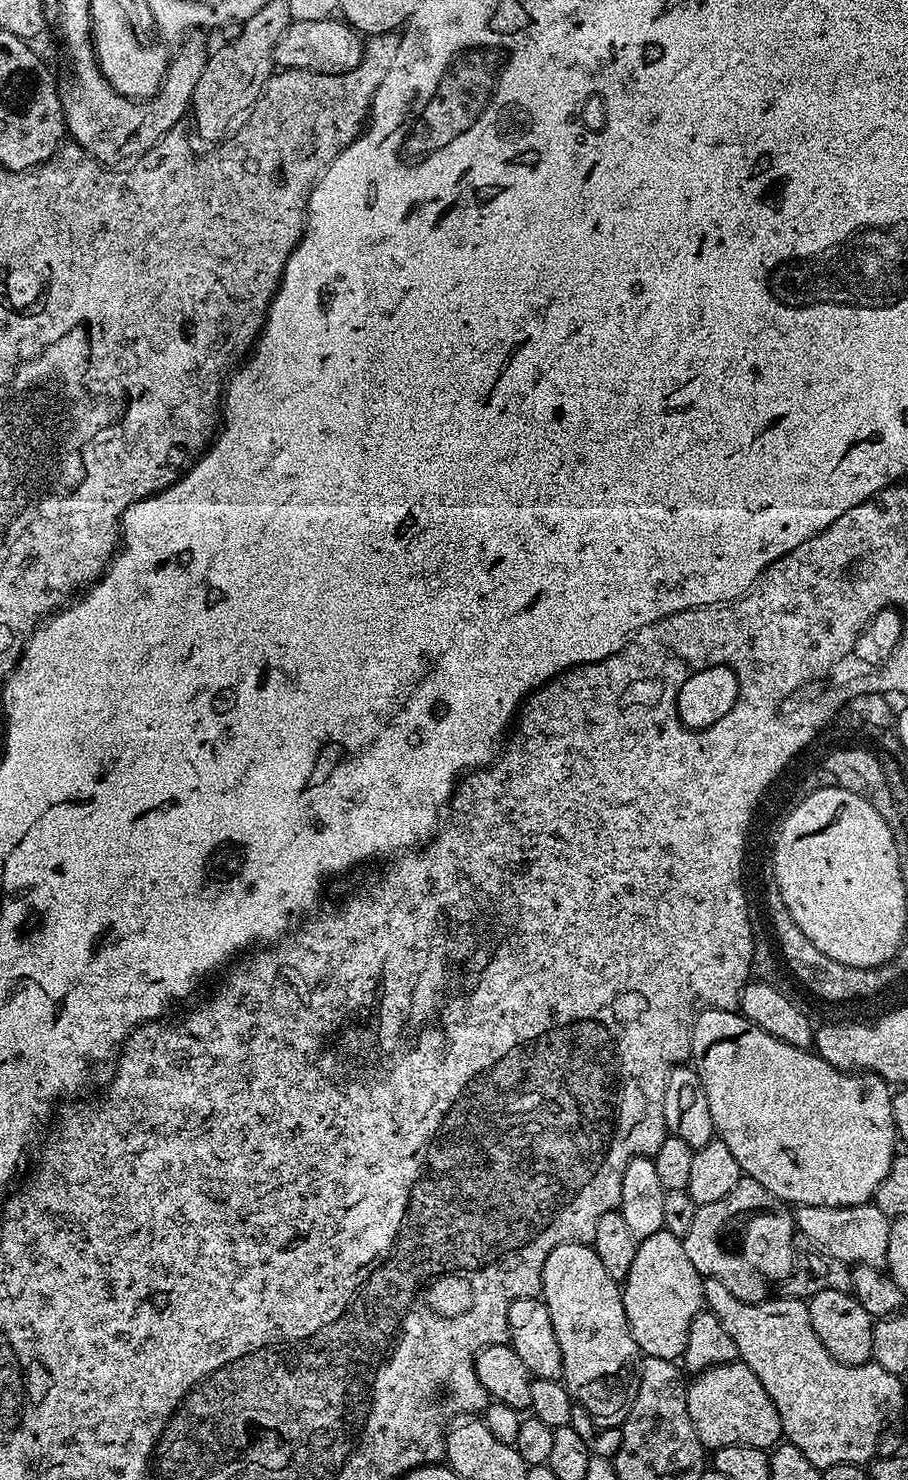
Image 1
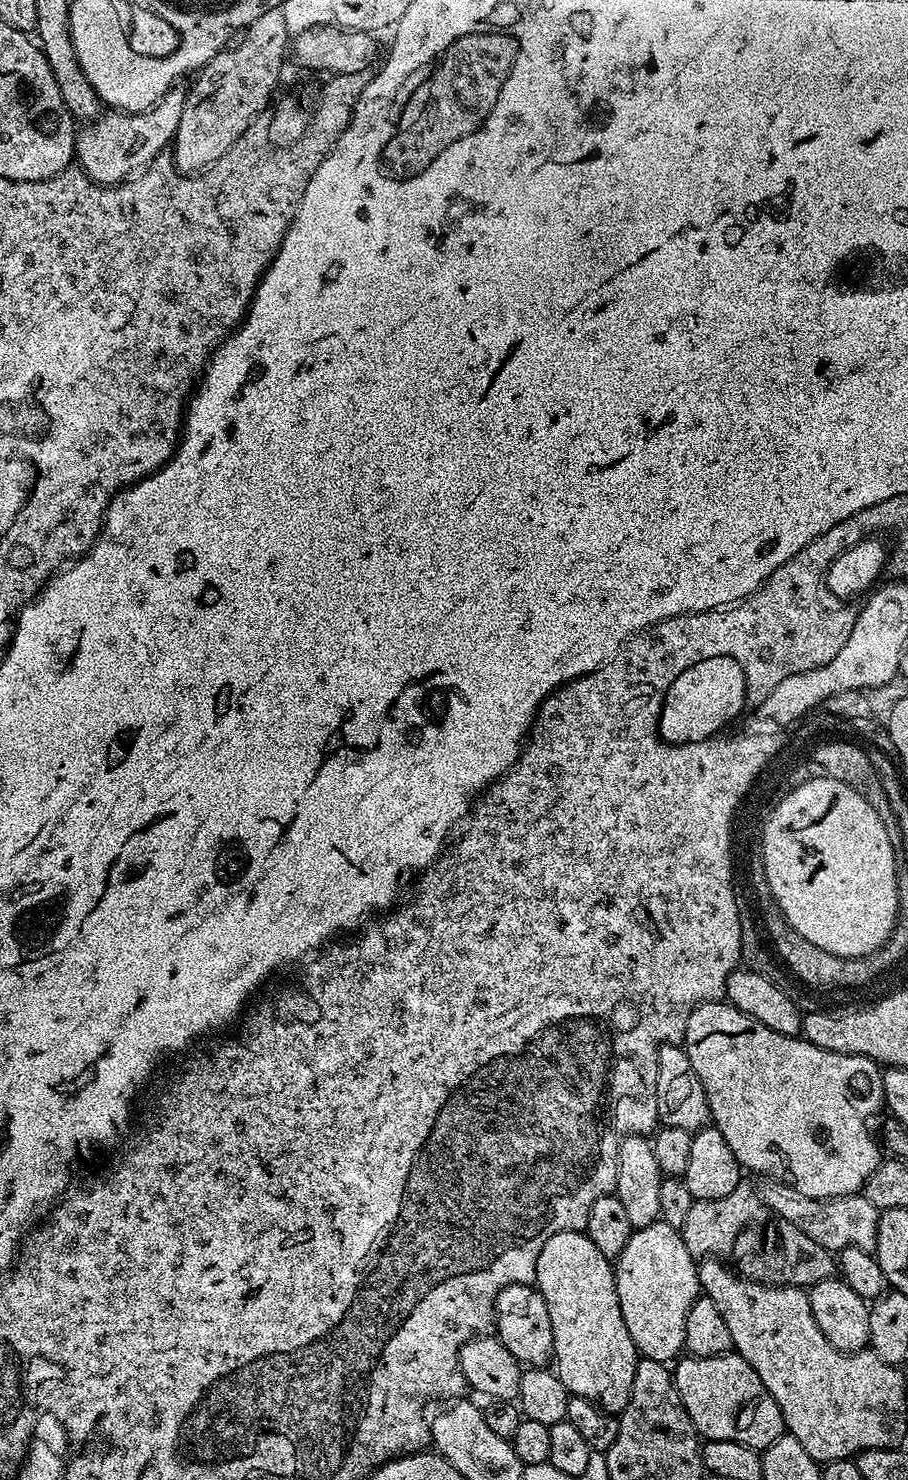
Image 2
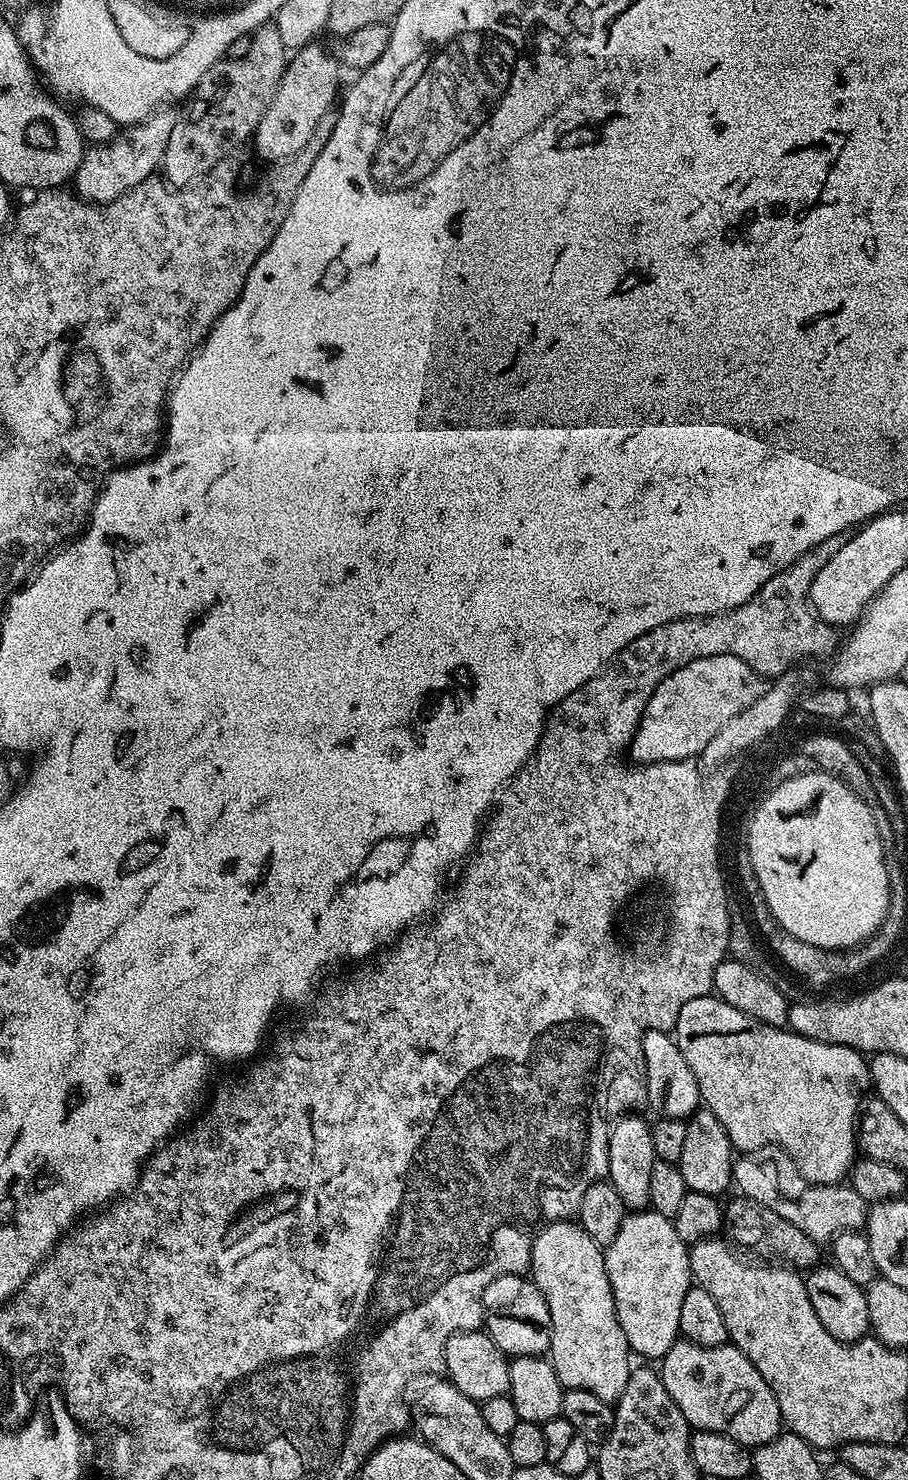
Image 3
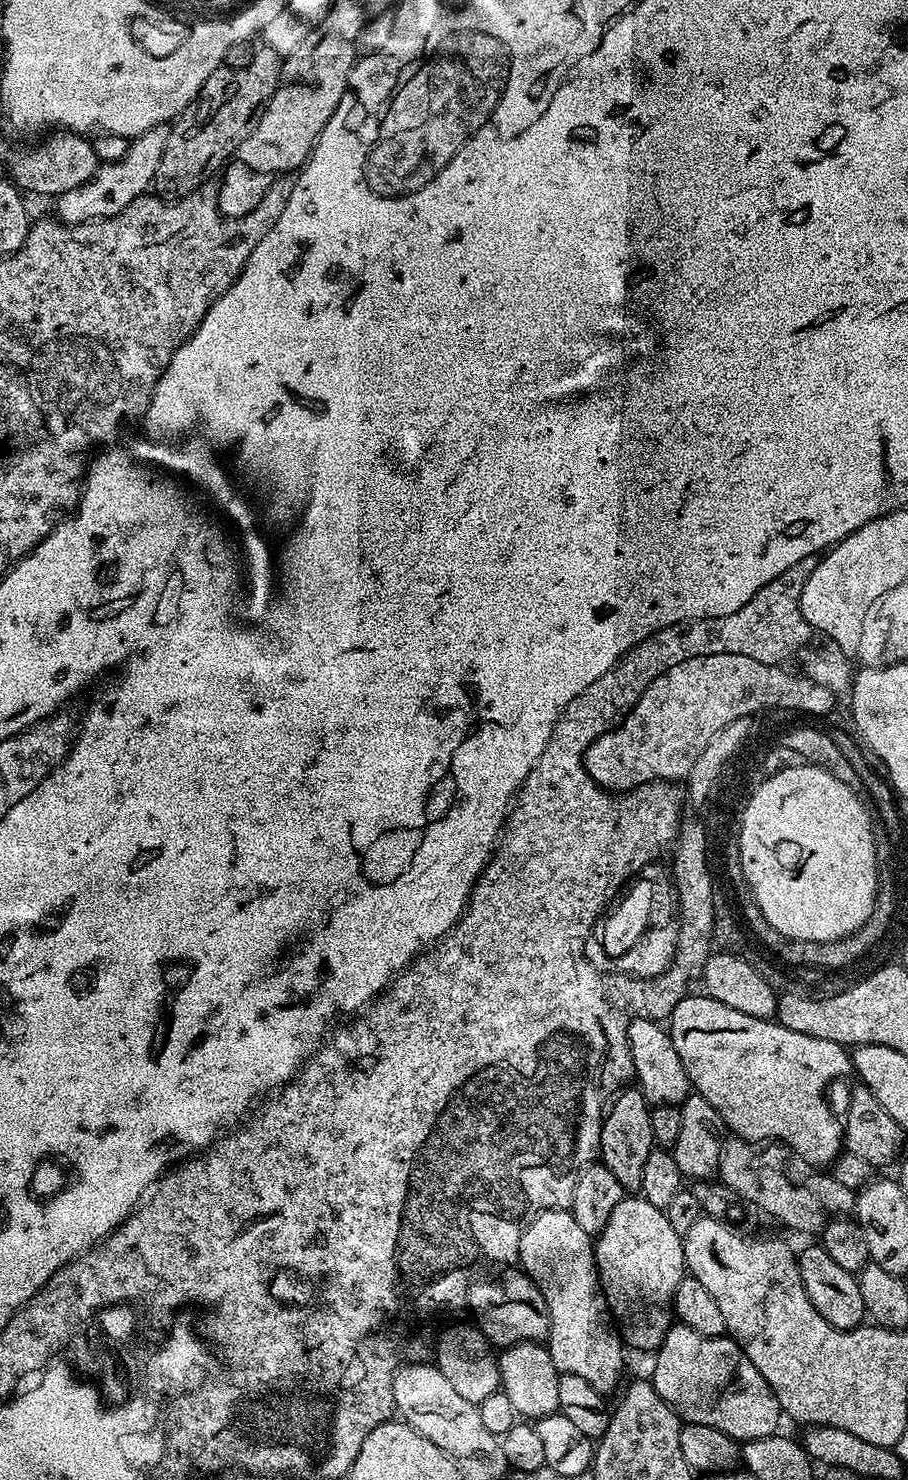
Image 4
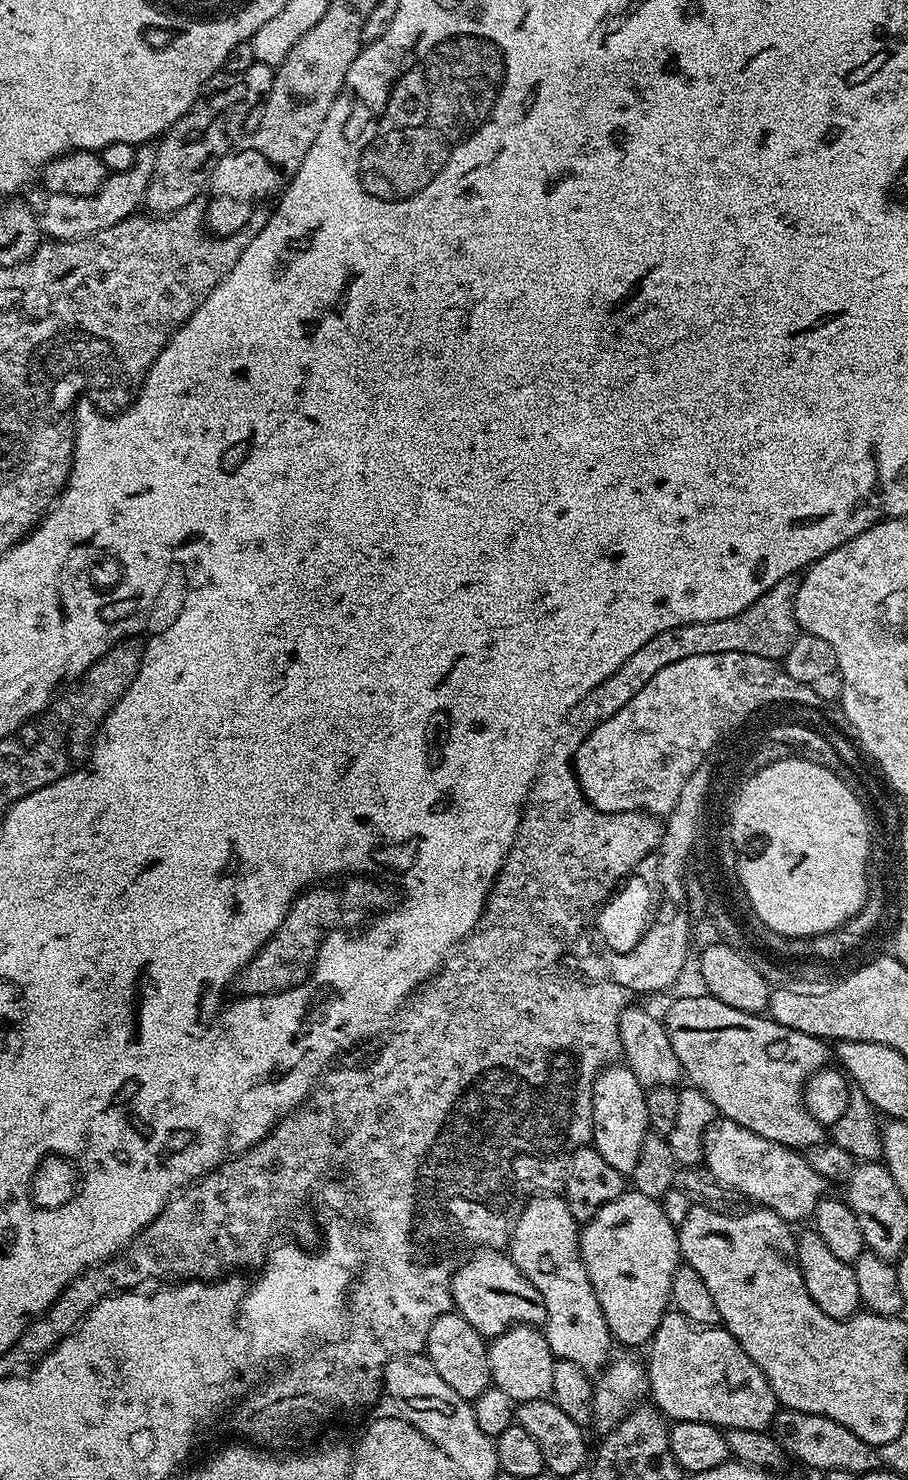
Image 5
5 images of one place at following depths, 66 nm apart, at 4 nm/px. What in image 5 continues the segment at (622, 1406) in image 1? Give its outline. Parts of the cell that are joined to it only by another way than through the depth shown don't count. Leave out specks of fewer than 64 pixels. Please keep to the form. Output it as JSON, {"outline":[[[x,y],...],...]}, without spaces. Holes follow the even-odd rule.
{"outline":[[[537,1194],[521,1207],[506,1252],[514,1266],[542,1294],[546,1306],[542,1331],[553,1356],[589,1370],[600,1370],[610,1360],[608,1351],[614,1345],[614,1337],[606,1326],[602,1306],[598,1306],[594,1286],[580,1257],[581,1235],[578,1221],[570,1214],[563,1195]]]}

